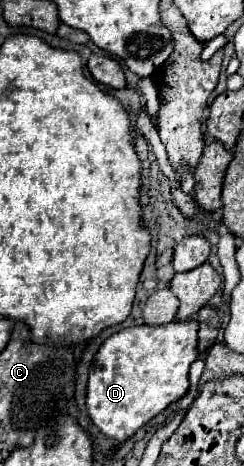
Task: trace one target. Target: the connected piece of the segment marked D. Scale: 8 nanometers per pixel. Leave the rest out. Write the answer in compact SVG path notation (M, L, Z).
M169 322L161 326L133 326L111 334L95 354L95 364L87 380L87 414L99 432L117 442L131 438L141 426L161 414L171 402L179 400L189 388L189 366L195 362L197 354L197 330L199 324L193 322Z

